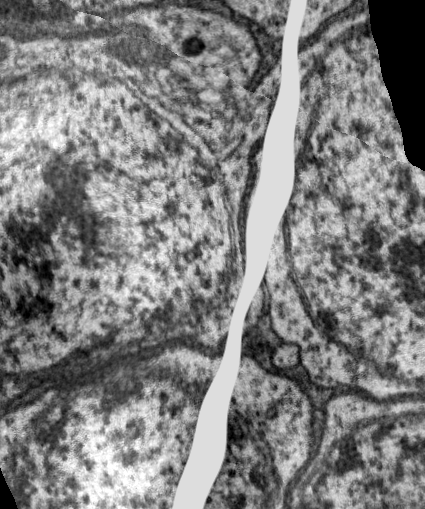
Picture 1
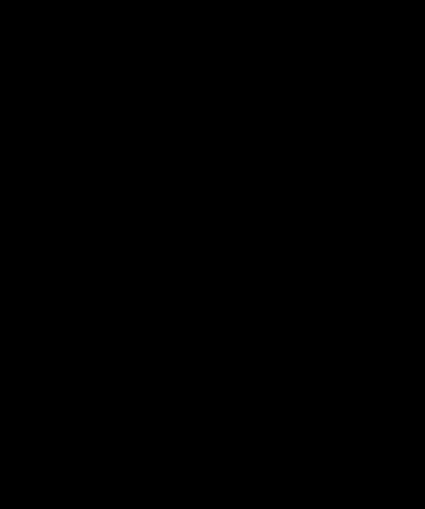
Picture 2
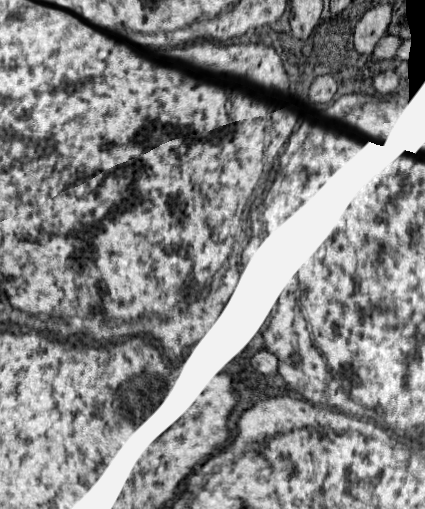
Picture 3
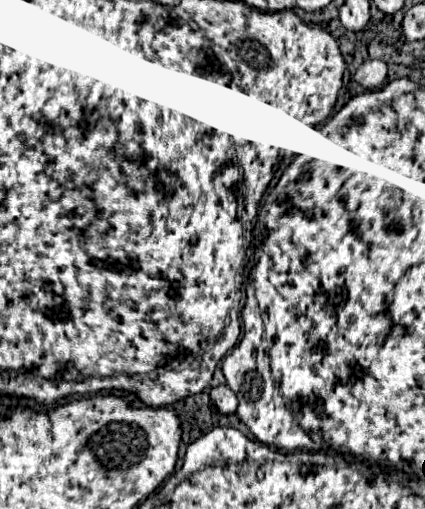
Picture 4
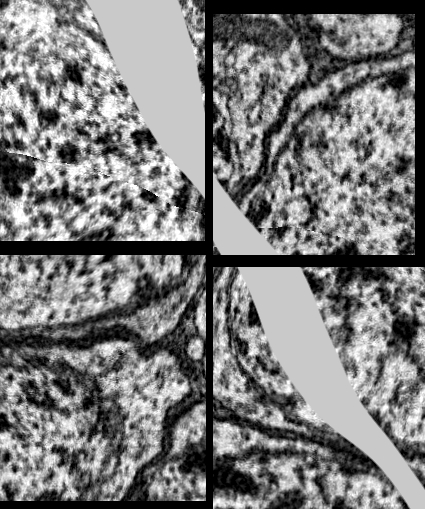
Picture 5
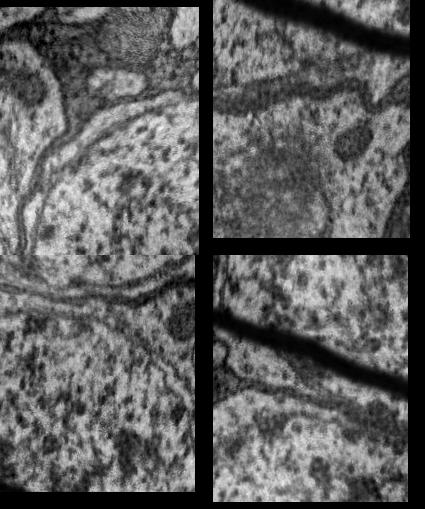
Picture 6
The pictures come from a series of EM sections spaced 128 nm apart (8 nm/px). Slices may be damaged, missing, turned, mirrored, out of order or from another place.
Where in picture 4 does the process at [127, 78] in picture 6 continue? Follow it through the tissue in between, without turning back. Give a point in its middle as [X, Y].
[372, 74]

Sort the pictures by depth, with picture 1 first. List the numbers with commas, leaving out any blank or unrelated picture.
1, 5, 6, 3, 4

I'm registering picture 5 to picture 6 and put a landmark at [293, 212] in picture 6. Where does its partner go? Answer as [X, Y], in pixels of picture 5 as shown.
[53, 450]

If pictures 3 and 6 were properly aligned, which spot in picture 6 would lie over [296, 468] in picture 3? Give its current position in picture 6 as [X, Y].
[243, 464]

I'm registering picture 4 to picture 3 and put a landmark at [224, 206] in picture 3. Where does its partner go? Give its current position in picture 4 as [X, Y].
[216, 271]

